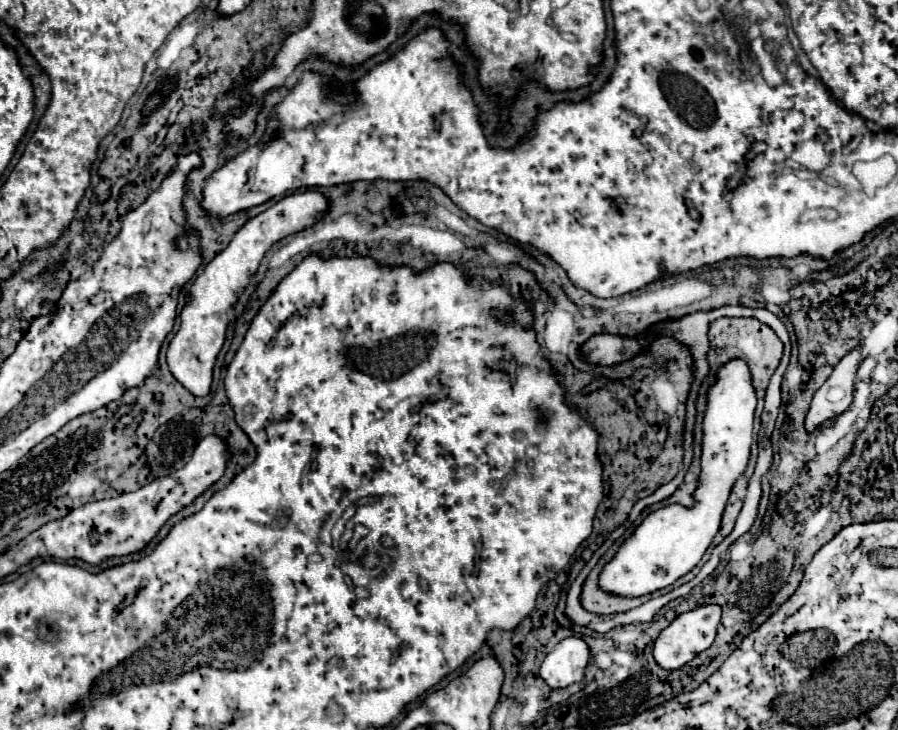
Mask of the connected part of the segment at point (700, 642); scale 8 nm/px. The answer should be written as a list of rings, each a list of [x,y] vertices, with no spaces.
[[[717,604],[697,606],[695,610],[679,614],[655,640],[655,652],[653,654],[655,654],[657,664],[665,670],[677,670],[683,664],[687,664],[689,660],[693,660],[699,652],[707,650],[713,644],[719,622],[721,622],[721,606],[717,606]]]

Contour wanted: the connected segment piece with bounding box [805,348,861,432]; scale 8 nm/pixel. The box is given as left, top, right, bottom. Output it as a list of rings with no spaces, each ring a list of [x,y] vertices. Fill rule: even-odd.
[[[859,348],[849,352],[831,372],[827,382],[815,392],[809,414],[805,418],[805,428],[813,432],[819,428],[823,422],[839,416],[845,412],[853,400],[853,390],[855,390],[855,374],[861,364],[859,358]]]

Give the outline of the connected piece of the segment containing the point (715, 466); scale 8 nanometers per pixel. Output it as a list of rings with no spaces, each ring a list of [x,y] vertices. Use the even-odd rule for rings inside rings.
[[[731,358],[727,366],[719,366],[715,374],[715,382],[707,390],[707,408],[703,416],[703,442],[701,442],[701,474],[699,474],[699,486],[695,488],[693,494],[695,504],[689,508],[683,504],[669,504],[655,512],[649,512],[643,518],[643,522],[617,548],[615,556],[603,566],[599,574],[599,586],[603,586],[607,594],[619,594],[623,598],[653,594],[655,590],[671,586],[677,578],[685,576],[697,566],[697,562],[703,558],[705,550],[713,542],[715,534],[719,532],[719,522],[727,506],[727,498],[733,490],[733,484],[739,478],[739,474],[745,472],[747,462],[751,458],[755,406],[757,406],[757,396],[755,396],[755,388],[751,386],[751,370],[747,370],[747,364],[741,358]]]

